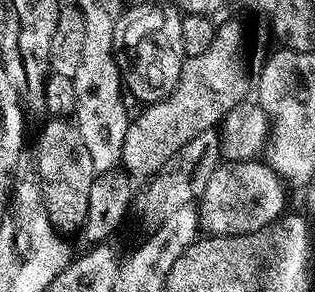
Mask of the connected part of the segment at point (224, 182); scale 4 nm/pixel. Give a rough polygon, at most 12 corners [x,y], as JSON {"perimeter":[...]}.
{"perimeter":[[259,160],[225,162],[198,200],[211,236],[257,233],[285,212]]}

